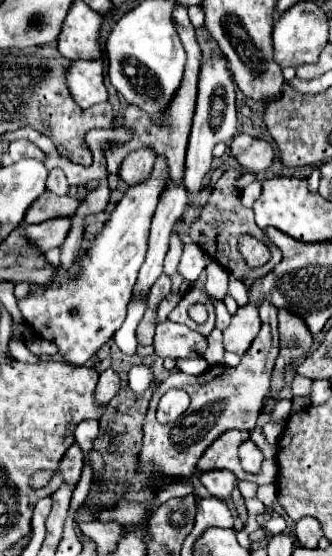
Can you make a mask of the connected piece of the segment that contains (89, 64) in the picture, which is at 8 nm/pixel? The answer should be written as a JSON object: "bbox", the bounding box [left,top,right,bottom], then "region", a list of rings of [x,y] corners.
{"bbox":[65,59,107,109],"region":[[[77,59],[71,61],[65,83],[75,99],[75,103],[83,109],[89,109],[95,103],[107,101],[107,89],[103,85],[103,61],[101,59]]]}

